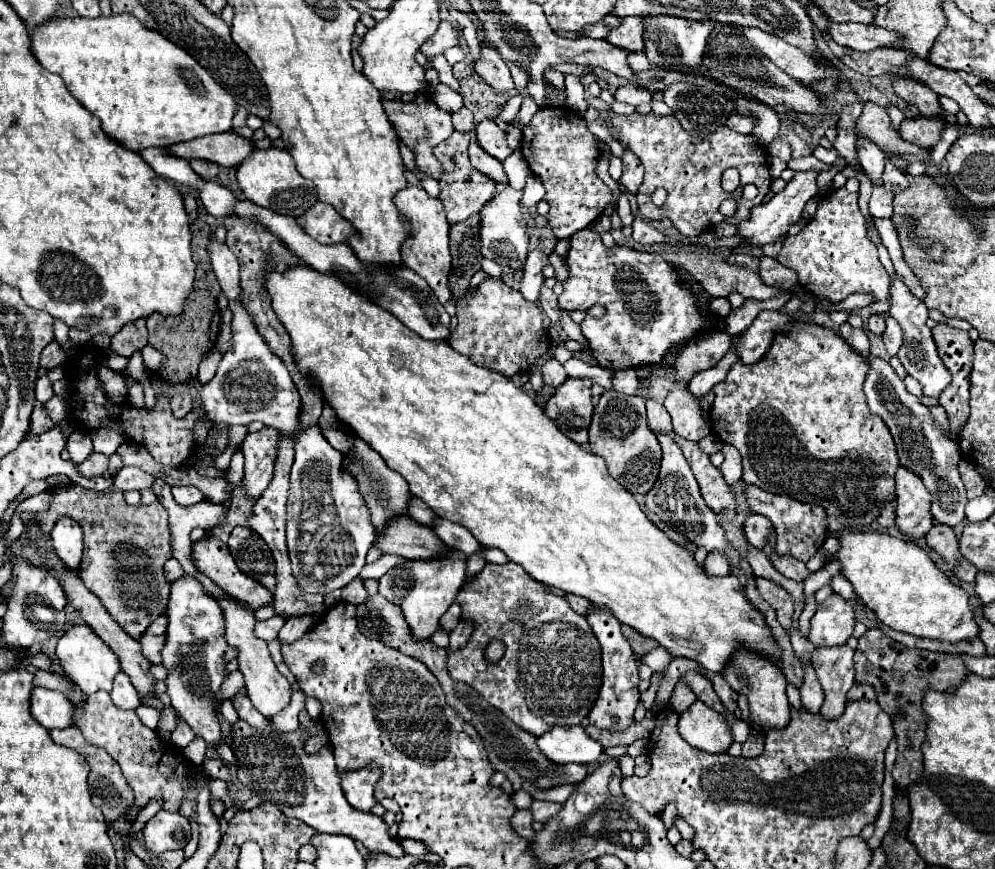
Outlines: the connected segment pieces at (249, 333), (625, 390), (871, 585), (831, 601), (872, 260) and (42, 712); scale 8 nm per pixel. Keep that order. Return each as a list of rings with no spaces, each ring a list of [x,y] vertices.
[[[212,234],[208,238],[208,254],[212,270],[222,286],[222,292],[230,300],[230,310],[234,312],[232,320],[232,344],[224,358],[218,364],[216,376],[204,384],[200,392],[200,412],[202,418],[196,420],[194,426],[194,444],[202,446],[206,442],[208,430],[218,426],[234,426],[234,424],[250,424],[258,420],[270,428],[292,434],[298,424],[300,414],[300,394],[294,388],[294,382],[288,374],[288,368],[282,364],[278,356],[274,356],[264,342],[264,338],[256,332],[252,316],[240,304],[240,268],[236,256],[228,250],[226,244],[218,242]]]
[[[622,370],[622,372],[616,372],[614,374],[614,390],[616,392],[622,392],[622,394],[636,394],[636,388],[638,388],[638,378],[634,374],[634,370]]]
[[[848,532],[838,536],[838,562],[842,566],[842,576],[852,584],[858,598],[862,598],[864,606],[870,608],[876,618],[892,630],[906,632],[918,638],[934,638],[942,642],[962,642],[974,640],[978,636],[978,626],[974,622],[972,610],[968,606],[968,594],[964,588],[954,586],[930,560],[930,556],[910,540],[892,538],[888,534],[878,532]]]
[[[832,594],[818,604],[816,614],[810,620],[808,640],[820,646],[842,646],[852,636],[856,624],[856,612],[852,602],[838,594]]]
[[[846,188],[832,190],[828,196],[824,196],[818,202],[818,210],[816,210],[814,218],[796,236],[786,236],[782,250],[776,256],[776,260],[782,266],[786,266],[798,274],[798,282],[806,290],[810,290],[818,300],[828,300],[828,302],[836,304],[854,292],[870,292],[876,296],[876,300],[888,298],[890,278],[878,260],[876,246],[866,236],[866,222],[858,208],[858,198],[860,198],[860,194],[852,194]]]
[[[34,688],[34,692],[32,692],[32,716],[48,730],[74,726],[72,702],[56,690]]]

